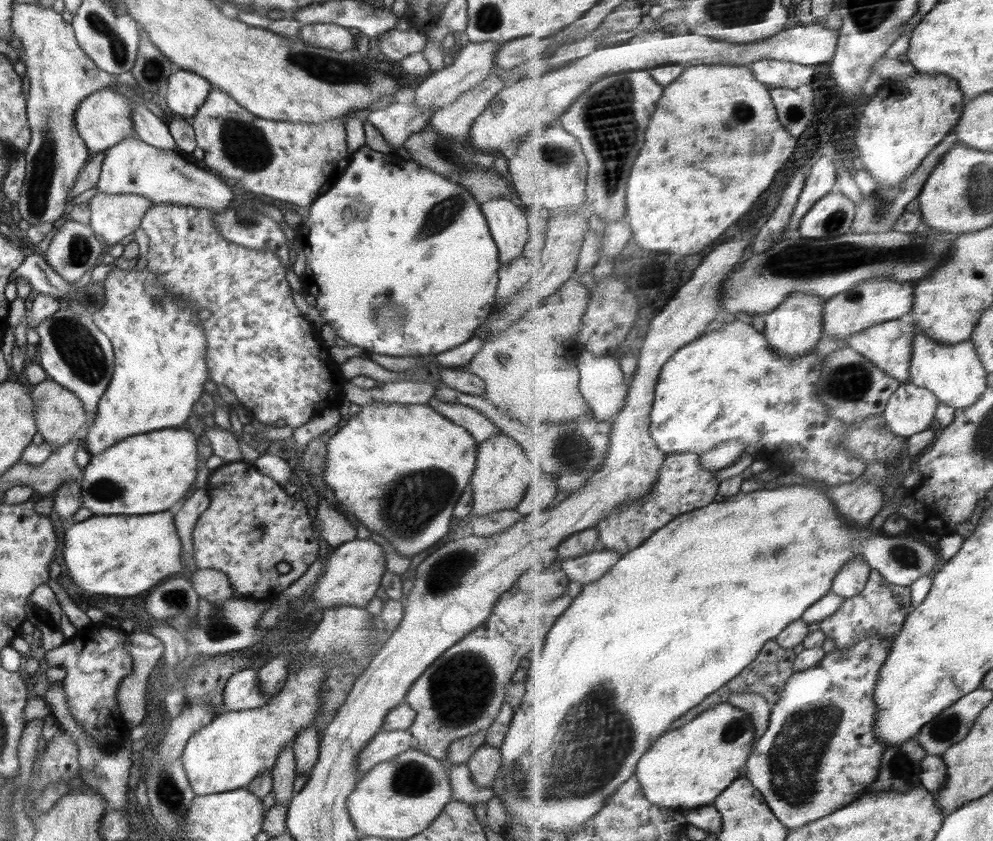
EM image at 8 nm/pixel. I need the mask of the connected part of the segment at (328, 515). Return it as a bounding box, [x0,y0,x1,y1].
[317,498,357,549]

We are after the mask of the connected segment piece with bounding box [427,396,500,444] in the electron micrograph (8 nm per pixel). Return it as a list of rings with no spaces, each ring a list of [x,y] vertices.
[[[435,396],[430,398],[427,404],[452,423],[464,427],[476,444],[486,441],[494,434],[500,434],[488,417],[465,404],[442,402]]]

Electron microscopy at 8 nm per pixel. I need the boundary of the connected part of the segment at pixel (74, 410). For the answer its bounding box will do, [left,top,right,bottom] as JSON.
[30,379,89,446]

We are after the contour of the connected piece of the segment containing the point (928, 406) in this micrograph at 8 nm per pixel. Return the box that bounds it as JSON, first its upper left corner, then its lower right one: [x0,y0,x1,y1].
[884,382,941,437]

